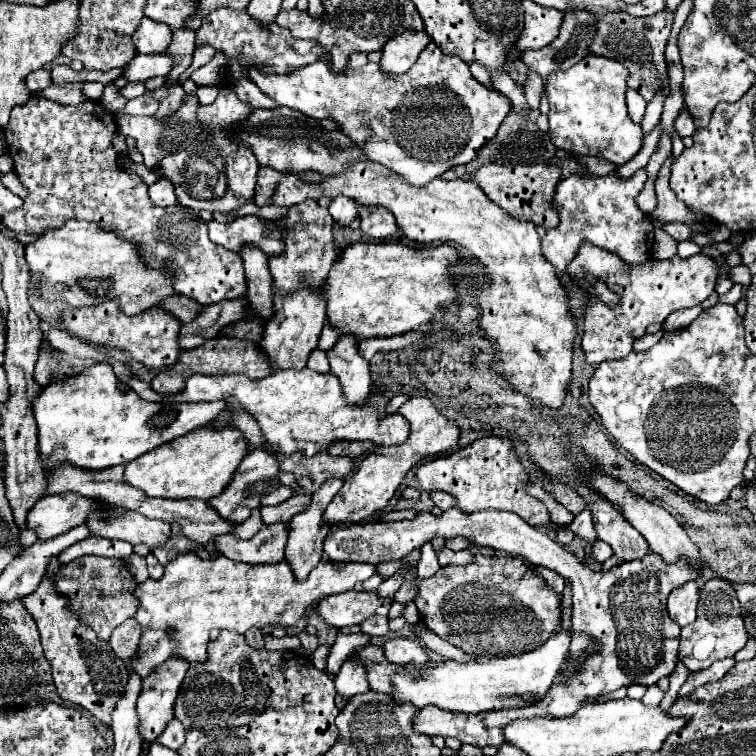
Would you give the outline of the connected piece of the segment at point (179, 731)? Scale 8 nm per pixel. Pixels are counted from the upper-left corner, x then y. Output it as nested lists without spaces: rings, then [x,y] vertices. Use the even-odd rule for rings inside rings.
[[[172,719],[172,725],[166,727],[164,735],[160,735],[158,741],[176,751],[184,743],[184,727],[182,727],[182,723],[178,719]]]

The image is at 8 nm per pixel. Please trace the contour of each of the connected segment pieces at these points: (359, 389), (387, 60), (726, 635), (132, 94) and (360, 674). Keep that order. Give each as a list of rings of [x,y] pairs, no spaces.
[[[342,335],[336,343],[336,349],[328,351],[332,373],[342,385],[344,399],[350,407],[360,407],[370,397],[372,377],[368,361],[358,353],[358,345],[348,335]]]
[[[404,31],[392,37],[382,47],[380,69],[388,75],[402,75],[406,73],[418,59],[420,51],[426,47],[430,37],[426,31]]]
[[[710,577],[700,583],[700,599],[698,599],[698,617],[692,625],[682,627],[680,635],[680,661],[690,671],[700,671],[710,667],[714,661],[734,657],[748,643],[750,635],[744,627],[740,601],[730,581],[720,577]]]
[[[142,82],[128,83],[125,87],[120,89],[120,95],[125,97],[127,100],[141,96],[144,93],[145,87]]]
[[[346,661],[336,677],[336,691],[338,695],[342,695],[344,699],[352,699],[354,695],[366,693],[368,687],[368,679],[366,679],[366,671],[358,661]]]

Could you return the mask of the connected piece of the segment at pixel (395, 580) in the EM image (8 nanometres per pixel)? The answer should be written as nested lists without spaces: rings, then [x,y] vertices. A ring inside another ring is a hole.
[[[396,571],[396,575],[392,575],[392,579],[386,579],[386,581],[382,581],[382,585],[378,587],[378,595],[382,597],[382,599],[388,599],[388,601],[392,601],[394,599],[394,593],[400,589],[400,573]]]

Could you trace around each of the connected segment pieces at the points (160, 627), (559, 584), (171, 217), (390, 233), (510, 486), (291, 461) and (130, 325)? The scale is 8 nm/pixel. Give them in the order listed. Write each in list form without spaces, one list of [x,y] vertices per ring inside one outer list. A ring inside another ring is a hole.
[[[194,553],[178,555],[174,561],[166,563],[164,569],[160,581],[146,579],[134,591],[140,601],[134,619],[142,629],[142,637],[138,655],[132,659],[132,669],[142,679],[170,657],[188,663],[204,661],[208,635],[214,629],[228,629],[244,635],[250,627],[292,627],[304,613],[312,613],[326,595],[358,589],[376,571],[372,563],[320,563],[308,581],[298,583],[286,561],[274,565],[248,565],[224,559],[224,555],[208,561]]]
[[[532,565],[532,569],[546,581],[548,587],[552,587],[558,595],[562,595],[562,589],[564,589],[564,579],[556,573],[556,571],[550,571],[550,569],[544,569],[544,567],[536,567]]]
[[[32,95],[28,103],[14,107],[8,125],[4,127],[6,147],[14,159],[14,173],[26,187],[28,195],[20,209],[4,215],[4,223],[14,233],[36,235],[46,229],[60,228],[69,219],[94,221],[104,231],[114,231],[120,239],[136,245],[138,255],[150,269],[170,273],[174,279],[174,291],[186,295],[200,305],[212,305],[224,299],[236,299],[246,295],[244,263],[238,253],[228,251],[208,239],[208,227],[194,209],[180,203],[170,207],[156,207],[148,199],[148,187],[140,177],[122,171],[118,165],[118,155],[112,149],[112,137],[116,133],[116,123],[106,109],[96,101],[86,101],[80,105],[60,105],[44,97]]]
[[[364,207],[358,209],[360,213],[360,229],[372,237],[372,239],[388,239],[394,237],[398,227],[396,227],[396,219],[392,219],[392,215],[388,215],[386,211],[364,211]]]
[[[482,437],[474,443],[422,463],[416,469],[416,477],[424,491],[446,491],[456,499],[456,507],[462,513],[476,513],[484,509],[500,509],[512,511],[520,515],[528,525],[542,527],[548,525],[550,531],[558,533],[562,527],[550,521],[548,509],[538,499],[532,499],[524,491],[524,483],[528,483],[528,471],[520,465],[516,453],[512,451],[512,441],[502,437]]]
[[[326,451],[316,453],[314,457],[290,455],[284,459],[278,455],[278,465],[282,471],[296,475],[296,485],[310,493],[318,491],[320,485],[330,477],[348,477],[354,471],[354,463],[348,457],[334,457]]]
[[[106,301],[102,305],[94,307],[80,307],[80,309],[68,309],[60,313],[60,329],[80,337],[94,345],[104,345],[112,349],[126,351],[134,361],[142,363],[146,369],[158,371],[160,367],[170,367],[180,357],[180,347],[176,343],[176,333],[180,333],[182,323],[160,311],[160,309],[148,309],[134,317],[128,317],[120,311],[120,303]]]

